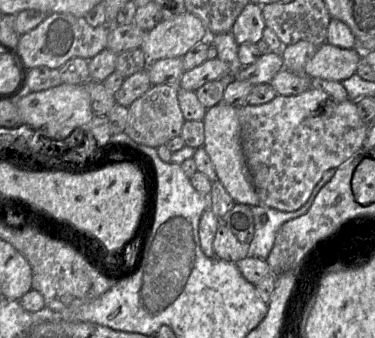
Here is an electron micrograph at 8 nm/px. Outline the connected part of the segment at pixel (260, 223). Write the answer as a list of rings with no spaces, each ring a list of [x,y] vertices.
[[[336,169],[326,171],[313,189],[308,201],[298,210],[284,212],[264,205],[251,206],[254,219],[254,236],[249,244],[248,257],[267,259],[273,248],[279,228],[287,221],[298,218],[310,209],[320,190],[333,178]]]

